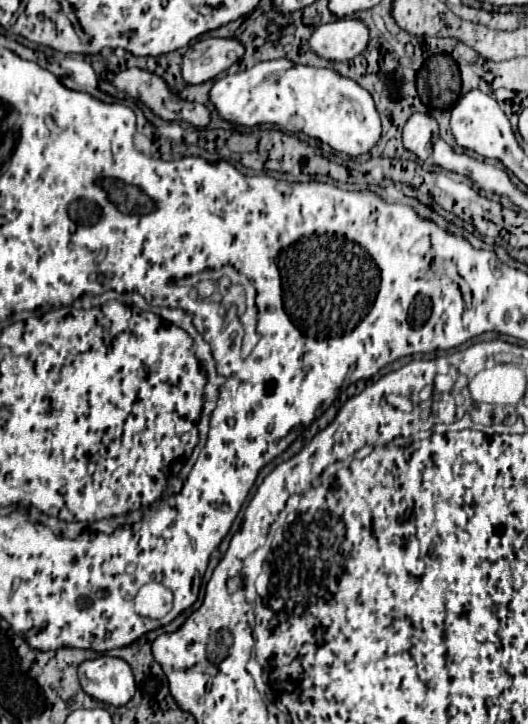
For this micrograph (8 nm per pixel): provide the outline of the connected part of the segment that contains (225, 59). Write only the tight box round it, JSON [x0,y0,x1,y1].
[182,38,244,84]

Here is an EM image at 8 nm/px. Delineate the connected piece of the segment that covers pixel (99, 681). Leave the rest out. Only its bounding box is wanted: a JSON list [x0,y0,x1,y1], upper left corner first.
[78,656,136,706]

